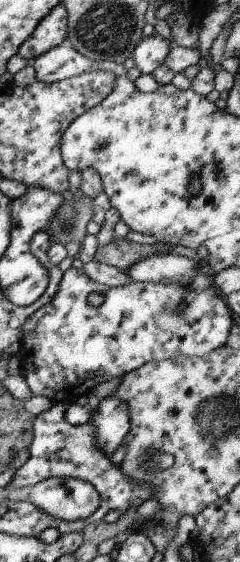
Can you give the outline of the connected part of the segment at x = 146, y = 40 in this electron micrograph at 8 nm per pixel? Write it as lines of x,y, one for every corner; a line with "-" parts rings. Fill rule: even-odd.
153,32
151,36
142,36
132,52
132,60
140,74
150,74
156,66
163,64
164,58
171,49
171,43

